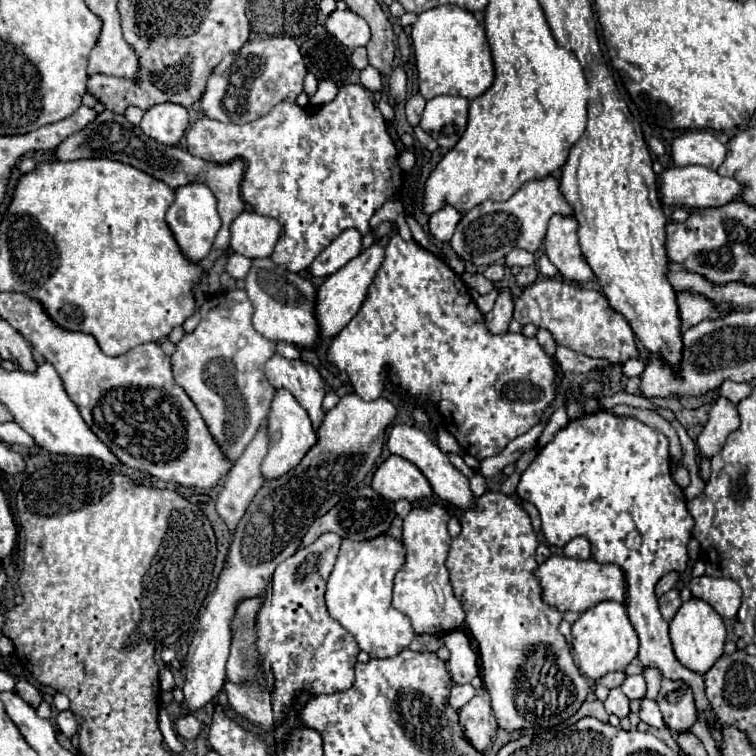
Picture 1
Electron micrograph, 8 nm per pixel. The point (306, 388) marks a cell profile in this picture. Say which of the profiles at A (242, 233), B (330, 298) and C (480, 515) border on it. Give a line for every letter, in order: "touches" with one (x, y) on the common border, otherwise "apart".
A: apart
B: apart
C: apart

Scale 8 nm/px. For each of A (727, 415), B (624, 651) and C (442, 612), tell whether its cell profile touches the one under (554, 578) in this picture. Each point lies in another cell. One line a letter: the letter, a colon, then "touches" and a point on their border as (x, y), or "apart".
A: apart
B: touches (603, 601)
C: apart

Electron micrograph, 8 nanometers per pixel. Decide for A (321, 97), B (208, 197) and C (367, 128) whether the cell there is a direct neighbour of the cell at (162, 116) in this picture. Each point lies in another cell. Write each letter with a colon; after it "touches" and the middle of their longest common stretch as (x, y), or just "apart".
A: apart
B: apart
C: touches (187, 129)

